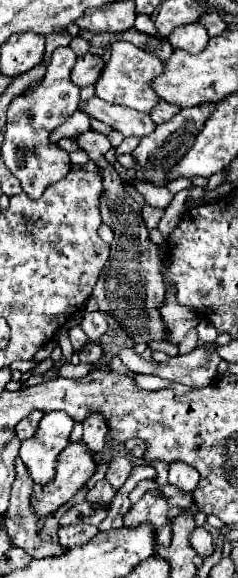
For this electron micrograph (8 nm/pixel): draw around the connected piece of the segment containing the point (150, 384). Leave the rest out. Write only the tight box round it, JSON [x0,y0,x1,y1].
[133,373,171,391]

